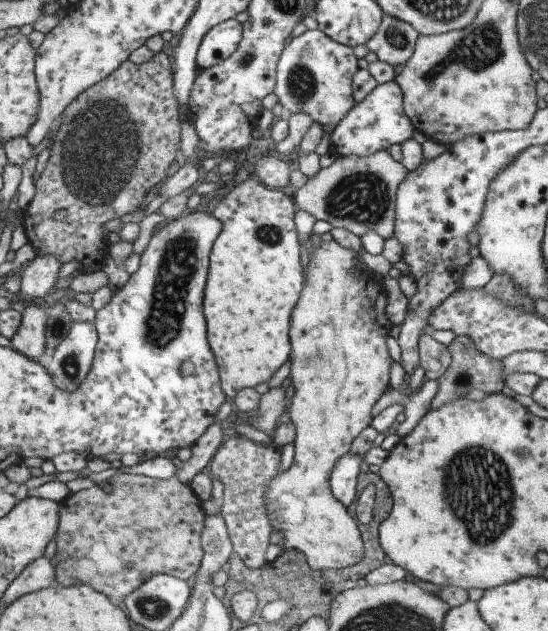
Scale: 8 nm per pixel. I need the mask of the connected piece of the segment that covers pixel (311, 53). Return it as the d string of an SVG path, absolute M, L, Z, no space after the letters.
M319 28L318 29L307 30L306 32L302 33L299 37L292 38L290 43L284 49L283 55L280 57L279 66L278 66L277 83L276 83L275 92L274 92L274 94L279 99L278 102L284 108L283 109L284 110L284 115L291 115L291 114L294 114L294 113L306 113L307 116L310 117L312 121L314 121L316 123L320 123L323 126L323 129L325 130L325 132L326 133L328 132L328 134L331 134L331 138L332 138L332 132L334 132L335 128L341 123L341 120L351 111L351 108L353 106L356 106L357 100L355 99L355 96L354 96L353 78L356 76L356 73L360 70L360 66L358 66L358 62L360 62L360 60L358 60L358 56L356 56L354 48L352 48L351 46L342 44L337 40L332 40L332 37L329 37L325 32L322 32L322 30L320 30Z

